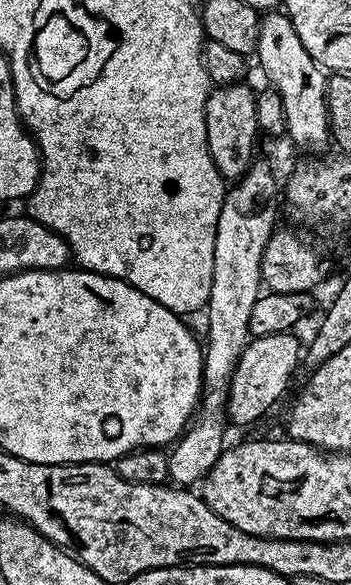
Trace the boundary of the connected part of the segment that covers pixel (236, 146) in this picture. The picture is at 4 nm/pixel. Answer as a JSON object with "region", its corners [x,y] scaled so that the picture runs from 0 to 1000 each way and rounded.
{"region":[[[698,140],[635,144],[610,149],[590,168],[584,207],[590,209],[590,250],[624,297],[647,311],[672,311],[726,279],[721,258],[732,253],[732,197],[726,174],[732,157],[709,152]]]}

